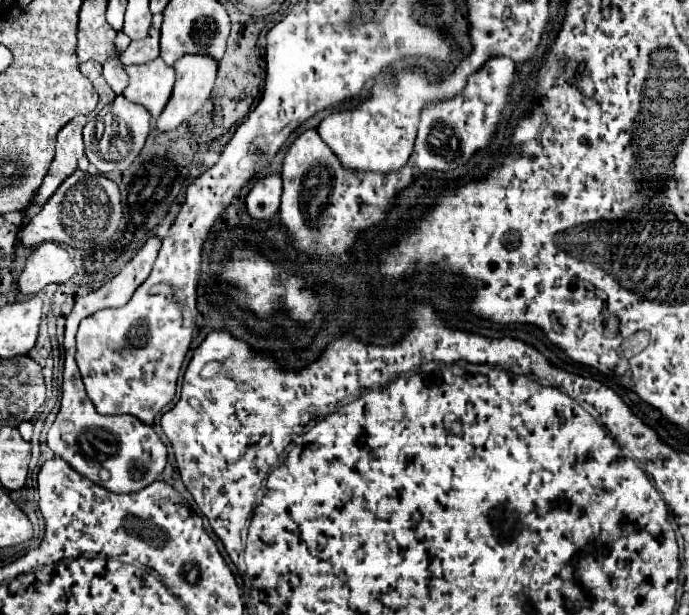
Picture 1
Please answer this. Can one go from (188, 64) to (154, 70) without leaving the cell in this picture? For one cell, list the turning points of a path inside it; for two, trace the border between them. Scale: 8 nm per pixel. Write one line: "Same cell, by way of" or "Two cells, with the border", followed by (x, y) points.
Two cells, with the border (153, 121), (159, 118), (165, 105), (169, 102), (176, 81), (176, 71), (173, 66)

